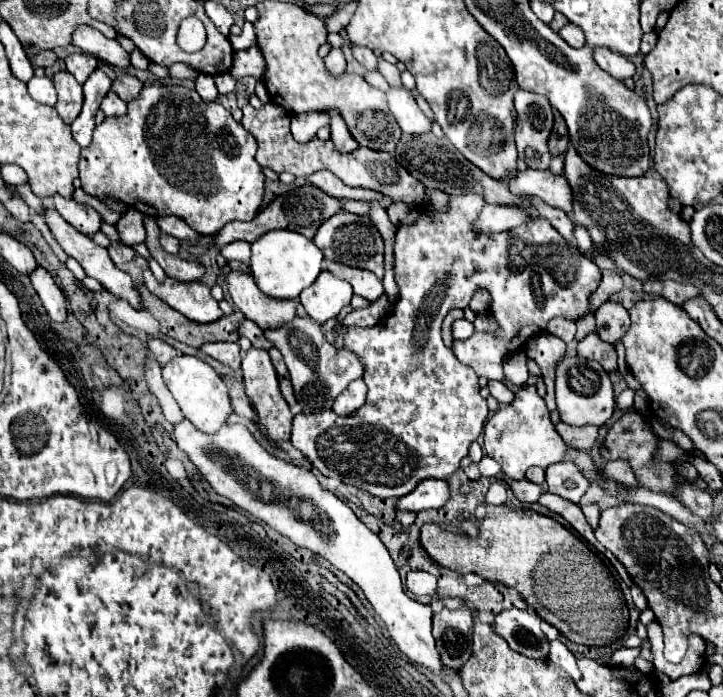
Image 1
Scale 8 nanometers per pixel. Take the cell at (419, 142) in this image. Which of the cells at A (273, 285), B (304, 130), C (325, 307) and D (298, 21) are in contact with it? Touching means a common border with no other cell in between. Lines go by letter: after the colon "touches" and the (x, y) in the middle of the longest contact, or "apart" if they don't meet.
A: apart
B: apart
C: apart
D: touches (397, 143)

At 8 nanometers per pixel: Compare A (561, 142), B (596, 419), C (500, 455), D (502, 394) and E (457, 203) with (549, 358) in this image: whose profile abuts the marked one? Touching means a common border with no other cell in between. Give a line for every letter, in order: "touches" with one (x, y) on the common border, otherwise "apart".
A: apart
B: touches (554, 383)
C: touches (546, 404)
D: apart
E: touches (530, 337)

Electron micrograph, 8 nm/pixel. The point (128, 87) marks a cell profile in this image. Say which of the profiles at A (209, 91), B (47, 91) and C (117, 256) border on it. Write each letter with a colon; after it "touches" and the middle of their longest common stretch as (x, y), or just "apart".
A: apart
B: apart
C: apart

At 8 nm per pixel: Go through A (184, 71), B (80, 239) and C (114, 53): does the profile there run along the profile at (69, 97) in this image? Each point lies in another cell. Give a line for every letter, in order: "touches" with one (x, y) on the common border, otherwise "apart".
A: apart
B: apart
C: apart

